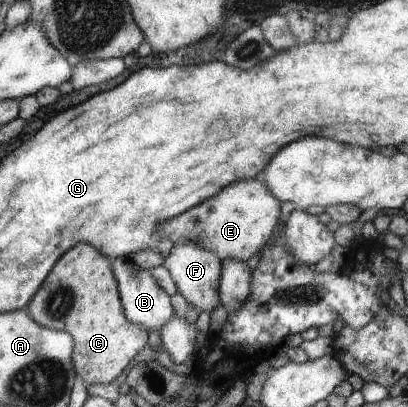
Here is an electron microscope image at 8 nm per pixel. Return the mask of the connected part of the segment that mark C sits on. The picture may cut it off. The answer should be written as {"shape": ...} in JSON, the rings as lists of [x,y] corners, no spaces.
{"shape":[[[76,244],[58,260],[58,268],[46,280],[46,288],[33,296],[26,304],[27,309],[22,310],[44,328],[73,336],[73,365],[80,381],[86,385],[115,381],[148,342],[148,330],[124,316],[118,284],[108,259],[90,244]]]}

